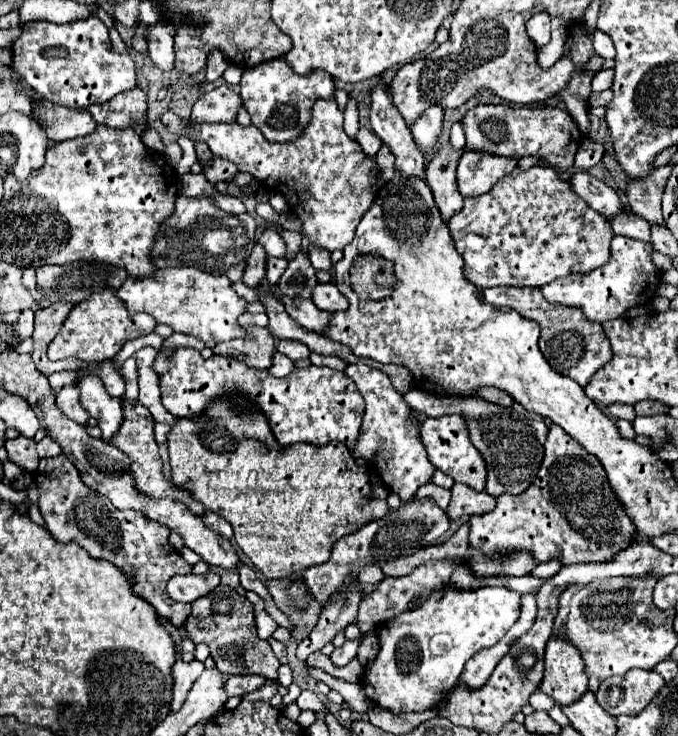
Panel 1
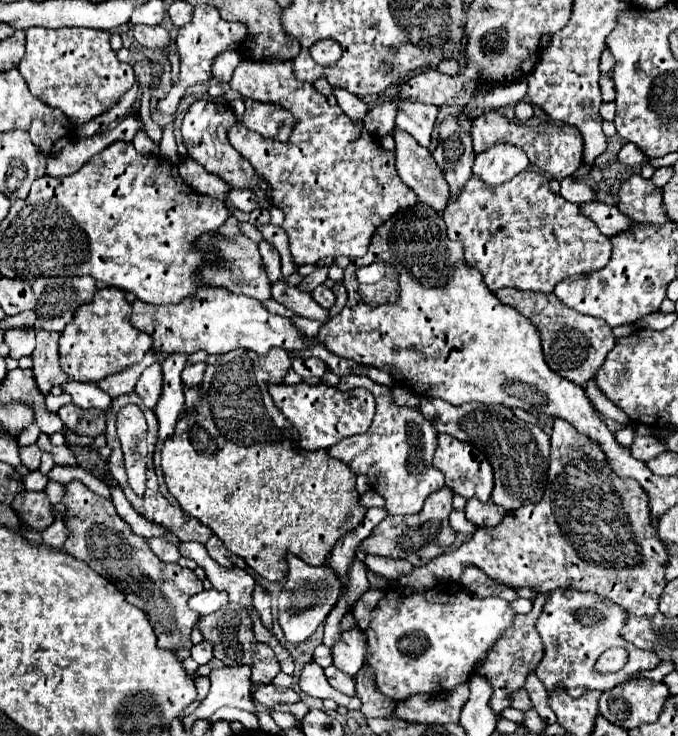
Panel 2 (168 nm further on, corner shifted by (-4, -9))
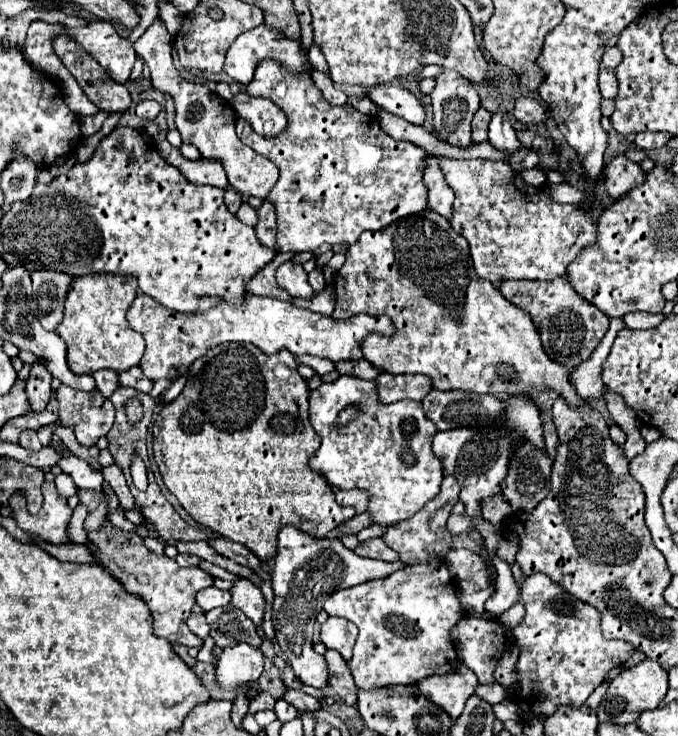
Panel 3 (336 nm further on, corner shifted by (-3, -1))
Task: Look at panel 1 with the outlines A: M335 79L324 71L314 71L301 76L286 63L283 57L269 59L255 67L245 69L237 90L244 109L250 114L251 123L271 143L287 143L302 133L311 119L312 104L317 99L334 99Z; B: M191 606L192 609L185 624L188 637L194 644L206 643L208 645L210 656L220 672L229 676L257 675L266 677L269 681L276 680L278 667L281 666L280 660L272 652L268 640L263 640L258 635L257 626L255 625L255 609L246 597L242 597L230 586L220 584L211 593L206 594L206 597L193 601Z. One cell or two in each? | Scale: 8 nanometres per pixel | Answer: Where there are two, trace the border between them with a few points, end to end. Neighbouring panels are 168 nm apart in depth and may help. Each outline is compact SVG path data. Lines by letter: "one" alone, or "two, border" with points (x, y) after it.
A: one
B: one

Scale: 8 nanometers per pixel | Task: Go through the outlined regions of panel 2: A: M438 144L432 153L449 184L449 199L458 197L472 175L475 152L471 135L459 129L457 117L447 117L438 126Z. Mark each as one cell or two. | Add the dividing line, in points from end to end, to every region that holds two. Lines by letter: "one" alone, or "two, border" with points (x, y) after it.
A: one

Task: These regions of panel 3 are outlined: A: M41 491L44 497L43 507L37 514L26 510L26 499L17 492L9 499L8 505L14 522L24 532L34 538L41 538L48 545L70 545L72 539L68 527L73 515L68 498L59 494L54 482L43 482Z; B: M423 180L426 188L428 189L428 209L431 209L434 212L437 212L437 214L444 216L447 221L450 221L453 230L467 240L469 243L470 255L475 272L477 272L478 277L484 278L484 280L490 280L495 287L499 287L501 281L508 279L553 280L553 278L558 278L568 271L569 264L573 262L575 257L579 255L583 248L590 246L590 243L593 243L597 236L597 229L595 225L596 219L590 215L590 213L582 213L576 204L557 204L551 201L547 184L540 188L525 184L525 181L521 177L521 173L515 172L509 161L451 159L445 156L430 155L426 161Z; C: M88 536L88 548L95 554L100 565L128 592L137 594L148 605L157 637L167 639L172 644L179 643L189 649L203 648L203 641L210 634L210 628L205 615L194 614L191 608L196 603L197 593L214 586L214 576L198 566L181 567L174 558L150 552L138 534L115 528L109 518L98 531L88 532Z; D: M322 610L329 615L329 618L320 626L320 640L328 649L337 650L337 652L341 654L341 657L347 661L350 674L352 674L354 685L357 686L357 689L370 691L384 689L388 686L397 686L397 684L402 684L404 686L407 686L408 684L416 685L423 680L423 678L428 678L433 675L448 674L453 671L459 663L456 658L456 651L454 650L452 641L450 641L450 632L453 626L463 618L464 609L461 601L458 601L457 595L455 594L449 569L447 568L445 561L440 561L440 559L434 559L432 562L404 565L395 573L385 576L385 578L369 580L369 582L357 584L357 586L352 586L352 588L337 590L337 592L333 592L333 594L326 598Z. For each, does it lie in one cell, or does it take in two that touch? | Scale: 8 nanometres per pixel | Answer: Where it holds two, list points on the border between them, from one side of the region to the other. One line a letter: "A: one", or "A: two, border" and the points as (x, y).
A: one
B: two, border (436, 156), (440, 172), (454, 193), (450, 221)
C: two, border (192, 613), (186, 618), (185, 623), (203, 639)
D: two, border (329, 616), (345, 617), (357, 629), (356, 639), (352, 645), (348, 661)

